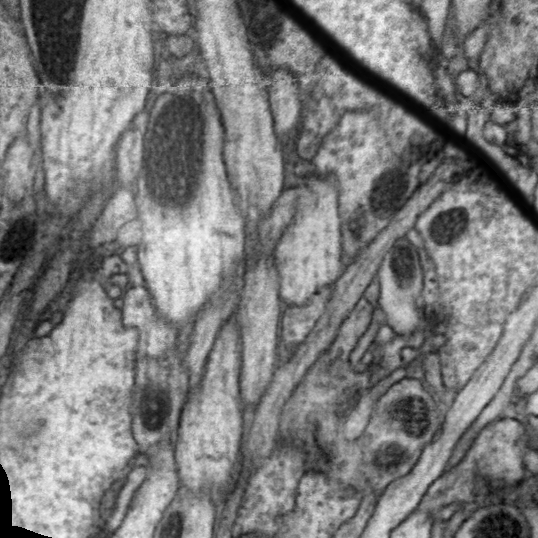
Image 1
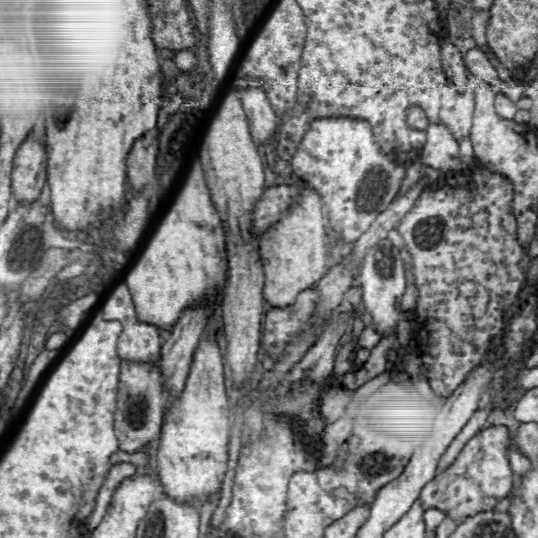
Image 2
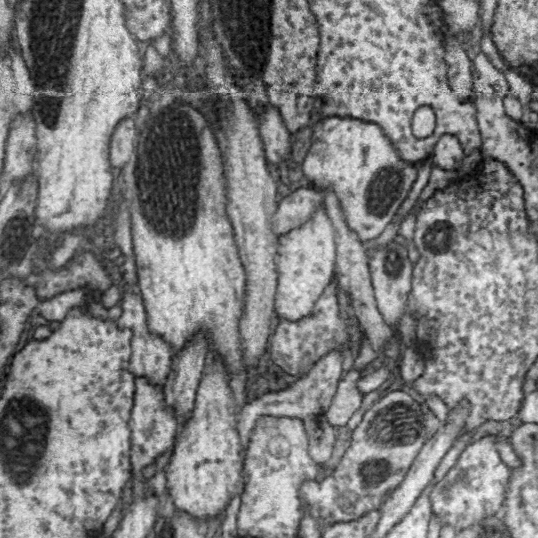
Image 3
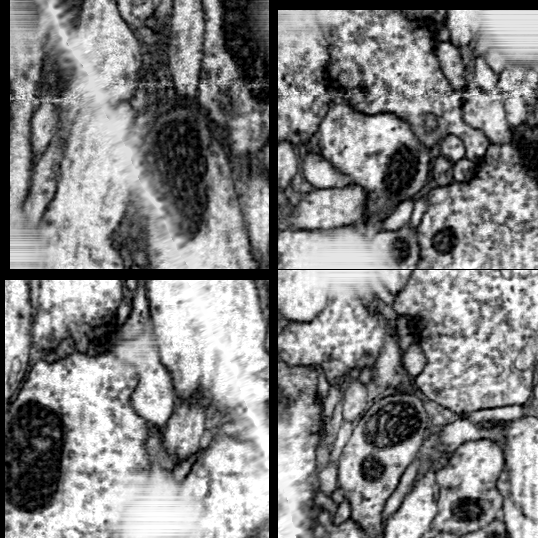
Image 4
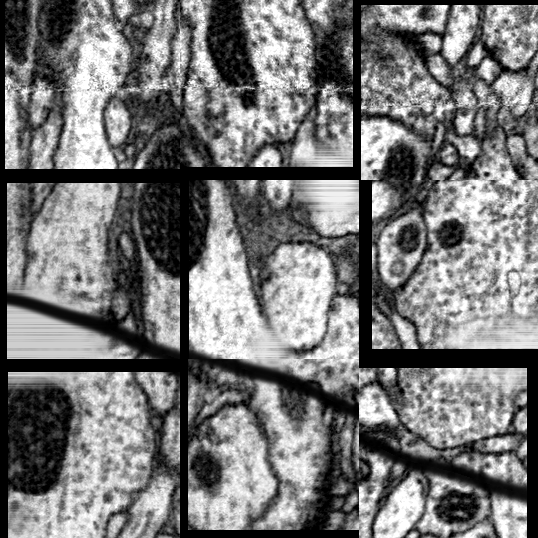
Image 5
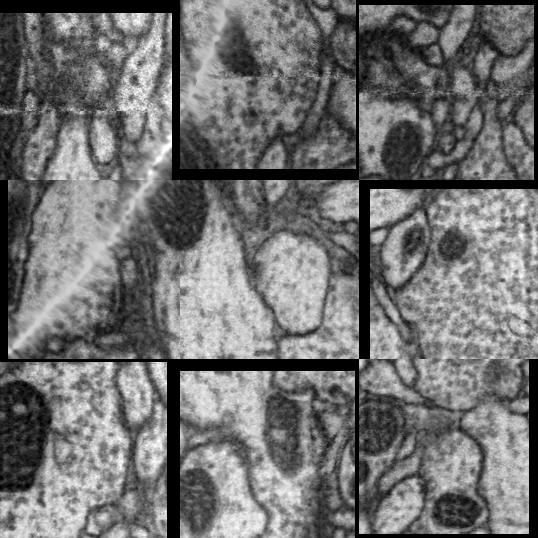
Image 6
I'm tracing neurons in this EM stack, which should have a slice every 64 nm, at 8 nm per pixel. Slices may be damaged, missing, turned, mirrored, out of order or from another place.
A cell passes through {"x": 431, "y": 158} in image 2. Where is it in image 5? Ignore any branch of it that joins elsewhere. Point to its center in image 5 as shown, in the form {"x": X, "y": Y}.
{"x": 449, "y": 155}

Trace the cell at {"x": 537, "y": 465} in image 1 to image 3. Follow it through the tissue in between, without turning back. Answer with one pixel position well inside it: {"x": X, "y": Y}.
{"x": 506, "y": 452}

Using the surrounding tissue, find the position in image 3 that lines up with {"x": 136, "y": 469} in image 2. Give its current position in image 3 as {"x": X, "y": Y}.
{"x": 149, "y": 477}

